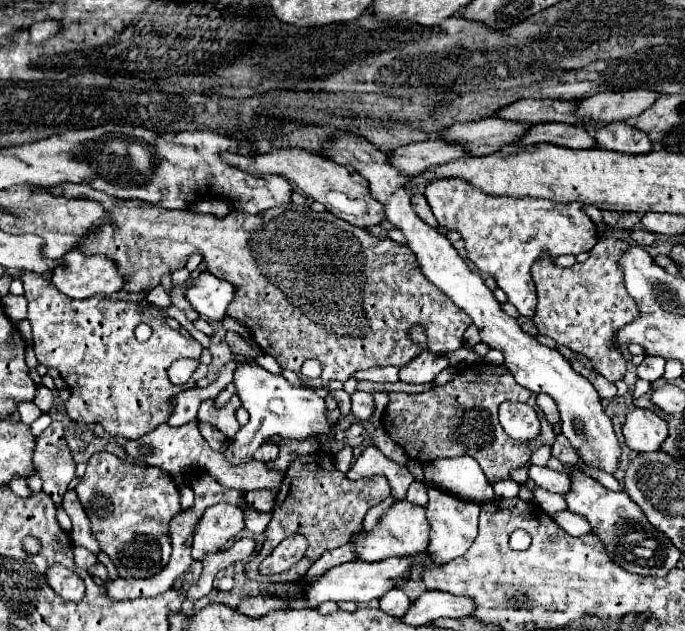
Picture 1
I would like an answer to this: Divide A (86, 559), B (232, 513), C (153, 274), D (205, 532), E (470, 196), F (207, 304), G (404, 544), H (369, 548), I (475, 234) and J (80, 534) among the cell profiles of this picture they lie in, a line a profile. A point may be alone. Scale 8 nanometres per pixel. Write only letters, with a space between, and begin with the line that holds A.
A
B D
C
E I
F
G H
J

